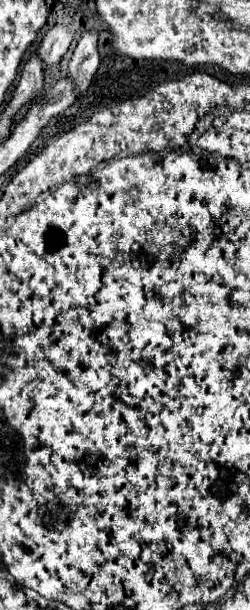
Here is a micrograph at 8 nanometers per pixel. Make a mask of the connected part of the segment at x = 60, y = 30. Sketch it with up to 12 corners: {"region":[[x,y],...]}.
{"region":[[50,27],[38,49],[44,69],[62,61],[74,35]]}

